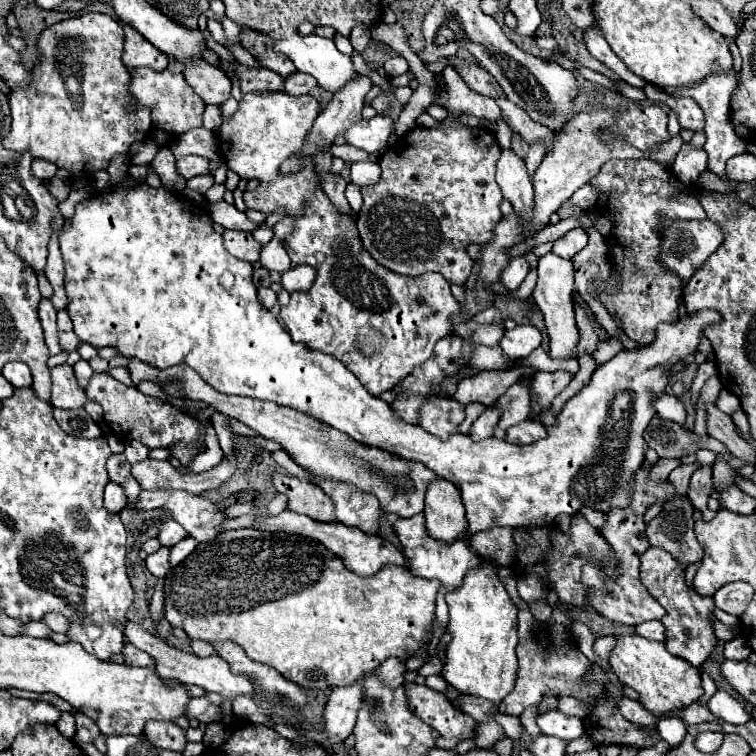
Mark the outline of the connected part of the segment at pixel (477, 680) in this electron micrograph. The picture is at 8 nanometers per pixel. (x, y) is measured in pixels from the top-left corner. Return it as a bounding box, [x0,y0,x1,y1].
[441,559,517,707]

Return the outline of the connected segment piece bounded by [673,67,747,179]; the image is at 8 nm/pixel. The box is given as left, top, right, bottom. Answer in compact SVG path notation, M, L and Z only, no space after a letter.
M733 67L731 69L725 69L721 73L713 73L709 77L705 77L701 83L695 83L691 85L689 89L675 89L673 95L687 95L687 97L693 97L699 107L703 109L705 113L705 133L707 133L707 143L705 143L705 151L709 153L709 169L721 177L727 179L725 175L725 161L733 155L739 155L739 153L747 153L747 145L745 141L741 141L735 133L733 133L733 127L729 125L729 99L731 99L731 93L735 91L737 87L737 79L735 79L735 71Z

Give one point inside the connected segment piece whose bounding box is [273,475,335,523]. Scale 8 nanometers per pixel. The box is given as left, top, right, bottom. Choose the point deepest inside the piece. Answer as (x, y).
(306, 498)

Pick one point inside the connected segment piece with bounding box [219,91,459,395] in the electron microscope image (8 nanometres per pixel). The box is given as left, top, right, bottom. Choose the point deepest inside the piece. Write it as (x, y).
(381, 338)

